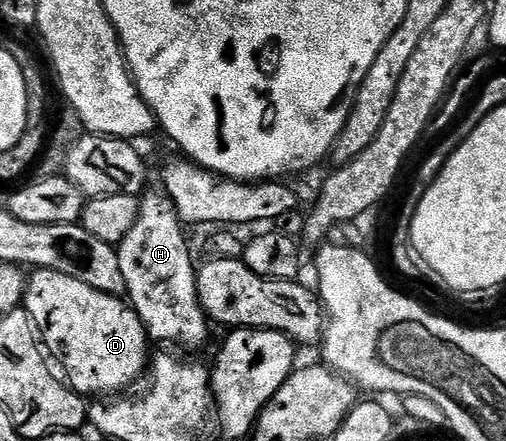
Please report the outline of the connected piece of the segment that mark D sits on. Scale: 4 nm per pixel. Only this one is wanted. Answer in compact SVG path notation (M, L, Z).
M38 269L27 278L22 305L32 316L43 348L60 360L67 384L85 398L92 399L95 393L100 399L107 398L107 393L123 394L123 389L145 376L150 365L148 332L127 300L106 295L65 273Z

